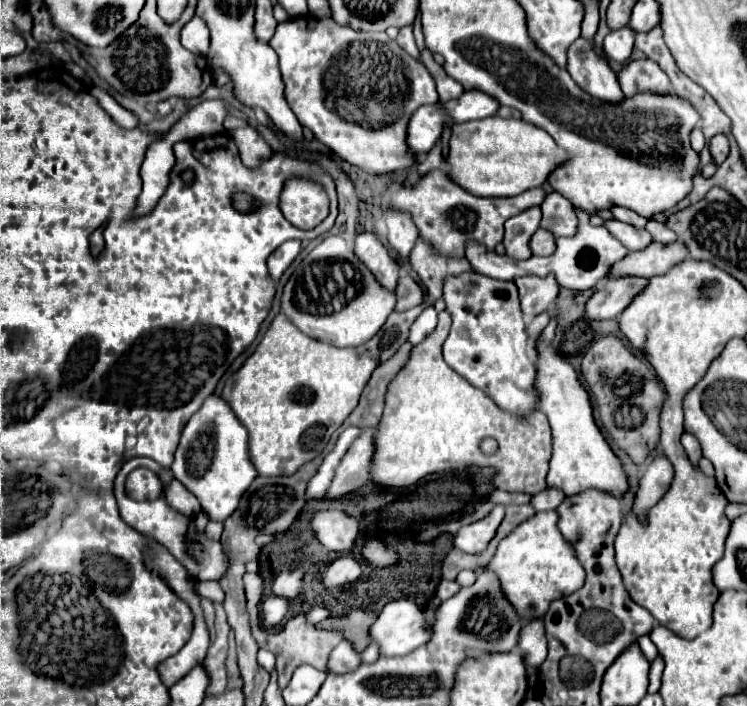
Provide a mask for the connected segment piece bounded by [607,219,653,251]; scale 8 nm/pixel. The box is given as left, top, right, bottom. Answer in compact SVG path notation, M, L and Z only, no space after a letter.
M617 219L607 221L607 229L613 237L617 237L631 251L643 251L649 247L649 243L653 243L653 237L649 237L647 229L637 229L633 225L621 223Z

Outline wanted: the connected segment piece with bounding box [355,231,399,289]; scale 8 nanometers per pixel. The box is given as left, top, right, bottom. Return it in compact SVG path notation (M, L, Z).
M363 231L357 235L355 255L369 267L369 271L373 271L373 275L377 277L379 283L383 283L383 287L389 287L389 289L397 287L399 263L375 233Z

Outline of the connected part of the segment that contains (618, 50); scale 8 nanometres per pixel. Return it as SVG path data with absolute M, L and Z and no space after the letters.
M629 27L617 29L605 37L603 51L609 59L625 63L625 61L629 61L629 55L633 51L633 41L635 41L635 33L629 31Z

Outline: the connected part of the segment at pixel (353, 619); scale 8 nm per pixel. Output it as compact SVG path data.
M351 609L349 613L341 615L341 617L329 617L321 623L317 623L319 629L335 629L345 633L345 637L353 643L353 647L357 651L363 651L369 643L371 643L371 635L369 635L369 627L375 623L377 613L373 611L365 611L365 609Z

